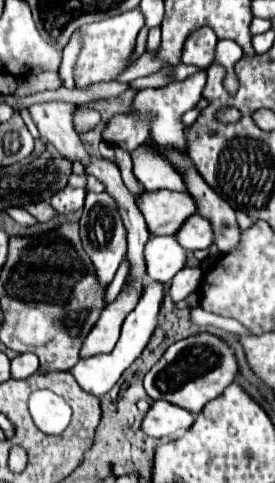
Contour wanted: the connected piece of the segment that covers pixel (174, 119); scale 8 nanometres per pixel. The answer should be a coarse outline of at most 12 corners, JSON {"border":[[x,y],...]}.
{"border":[[206,71],[134,97],[150,137],[186,153],[182,113],[202,99]]}

